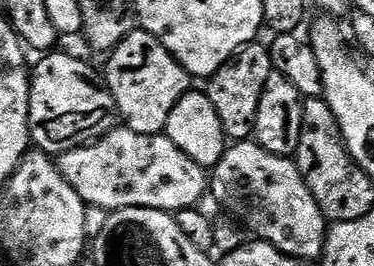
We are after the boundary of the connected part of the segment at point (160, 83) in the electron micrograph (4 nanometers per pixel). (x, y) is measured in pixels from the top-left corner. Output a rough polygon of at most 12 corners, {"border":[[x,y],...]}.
{"border":[[143,28],[107,55],[123,125],[164,134],[189,93],[182,64]]}

